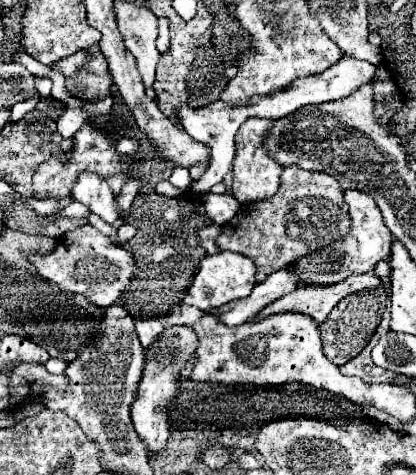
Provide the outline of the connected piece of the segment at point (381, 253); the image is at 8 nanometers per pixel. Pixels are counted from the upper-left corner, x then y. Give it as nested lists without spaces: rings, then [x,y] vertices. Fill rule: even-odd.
[[[346,190],[344,198],[350,206],[350,222],[352,222],[348,238],[344,238],[340,246],[328,246],[328,250],[322,250],[320,254],[310,254],[308,258],[300,258],[290,266],[298,268],[302,274],[308,274],[308,282],[312,284],[332,284],[344,280],[348,274],[370,272],[378,260],[386,260],[390,256],[392,234],[386,228],[374,198],[358,190]]]

